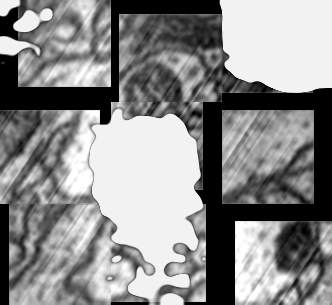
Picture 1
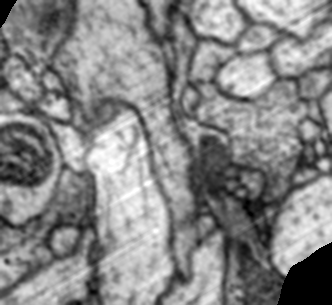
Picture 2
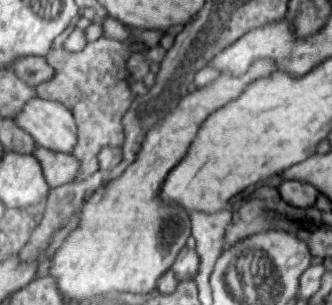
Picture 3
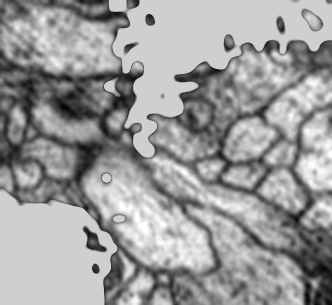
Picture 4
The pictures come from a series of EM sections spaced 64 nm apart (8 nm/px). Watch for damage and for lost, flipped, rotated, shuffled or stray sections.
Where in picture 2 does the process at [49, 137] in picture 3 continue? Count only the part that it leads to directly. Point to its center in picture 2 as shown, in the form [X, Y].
[244, 78]

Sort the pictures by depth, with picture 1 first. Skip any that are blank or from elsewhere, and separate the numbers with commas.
1, 3, 2, 4

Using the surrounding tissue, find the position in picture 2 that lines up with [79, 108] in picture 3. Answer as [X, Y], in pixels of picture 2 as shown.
[251, 104]

